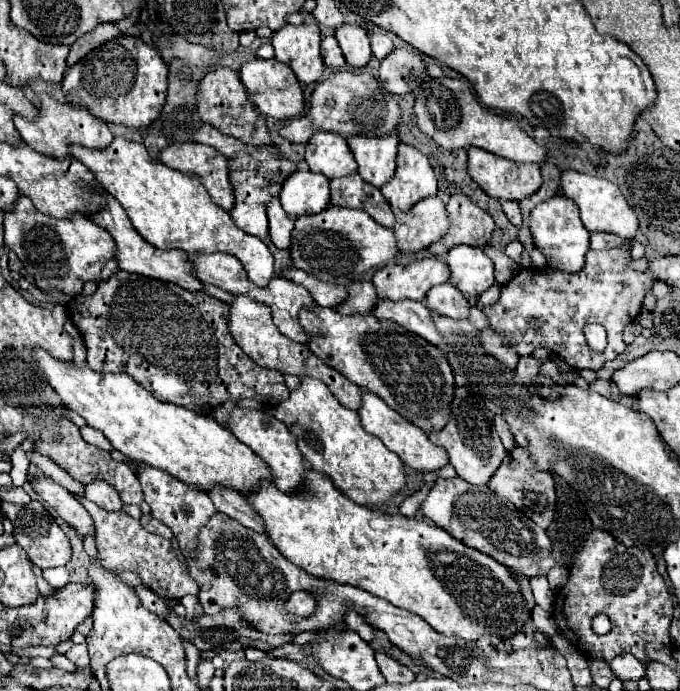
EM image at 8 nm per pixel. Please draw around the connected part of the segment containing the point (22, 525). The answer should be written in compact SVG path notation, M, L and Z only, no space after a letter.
M2 504L2 512L14 524L16 542L24 548L24 552L36 566L40 566L42 570L54 568L54 566L66 566L66 562L70 560L70 542L66 534L62 532L62 528L56 524L56 520L40 504L30 504L30 506L28 504L26 506Z

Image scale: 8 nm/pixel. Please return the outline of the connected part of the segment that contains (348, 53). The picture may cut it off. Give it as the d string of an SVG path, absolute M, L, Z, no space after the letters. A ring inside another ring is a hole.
M342 24L336 30L336 40L338 40L338 44L344 52L344 58L346 58L348 66L364 68L368 64L368 60L372 58L368 34L360 26Z

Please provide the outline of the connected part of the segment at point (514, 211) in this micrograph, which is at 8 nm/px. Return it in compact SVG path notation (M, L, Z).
M504 200L504 202L502 202L502 208L504 208L508 220L510 220L514 226L520 228L520 226L522 226L522 214L520 214L520 206L518 206L518 202Z

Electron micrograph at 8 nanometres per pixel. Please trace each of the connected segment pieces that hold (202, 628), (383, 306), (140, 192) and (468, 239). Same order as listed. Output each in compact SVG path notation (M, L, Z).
M168 610L166 614L166 622L178 630L180 638L190 640L198 650L214 650L214 652L236 652L236 650L246 650L246 648L258 648L258 650L274 650L286 642L292 640L292 636L264 636L264 632L258 632L256 628L250 628L248 624L242 624L242 618L238 616L238 612L218 612L214 616L210 614L202 614L198 618L180 618L176 616L174 610Z
M382 298L374 306L372 314L378 320L392 320L392 322L408 328L410 332L422 336L424 340L430 340L430 344L436 344L446 352L446 342L442 340L442 336L434 328L434 322L430 318L430 310L422 302L412 302L412 300L392 302L392 300Z
M114 138L106 150L72 146L72 156L80 160L90 172L94 172L102 188L122 204L138 234L152 246L160 250L180 248L188 254L232 254L242 262L248 278L260 288L266 288L274 278L274 258L268 246L260 238L254 238L236 228L230 214L210 200L210 194L198 178L170 170L162 162L152 160L142 144Z
M454 194L446 204L450 216L450 230L438 242L434 242L428 250L434 256L446 254L450 248L458 244L466 246L486 246L494 232L494 220L488 212L478 208L468 196Z

